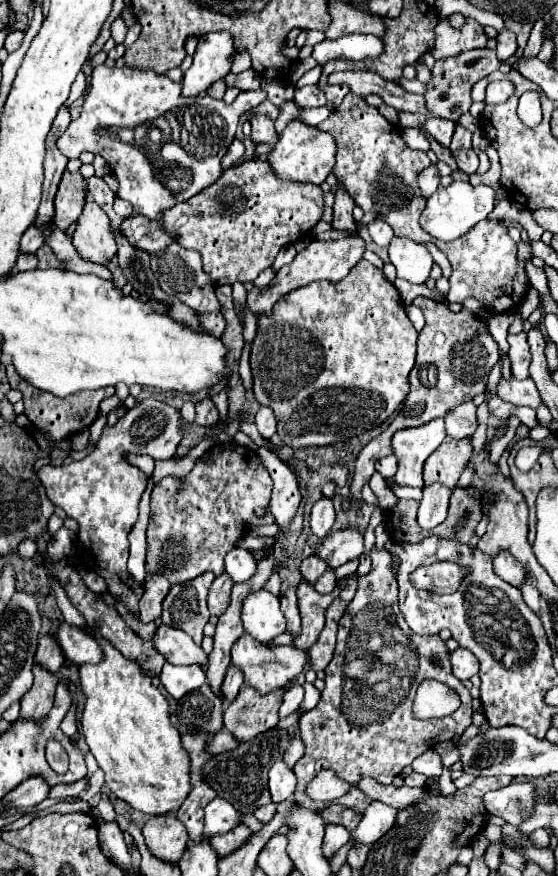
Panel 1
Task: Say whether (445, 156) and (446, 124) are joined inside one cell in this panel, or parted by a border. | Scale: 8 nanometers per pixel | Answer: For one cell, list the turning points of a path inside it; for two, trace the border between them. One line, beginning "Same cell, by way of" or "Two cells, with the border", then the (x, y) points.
Two cells, with the border (424, 125), (426, 131), (436, 141), (438, 141), (440, 145), (443, 145), (444, 147), (449, 147)

